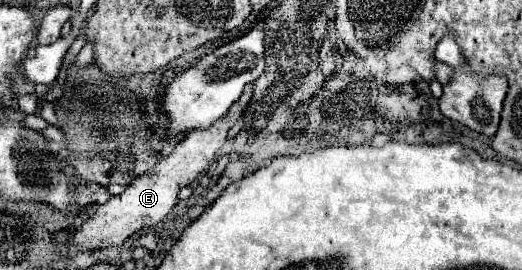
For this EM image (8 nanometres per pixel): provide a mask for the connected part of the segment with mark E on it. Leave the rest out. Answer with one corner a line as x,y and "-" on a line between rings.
246,86
238,102
230,106
228,114
224,118
218,118
210,128
192,130
184,140
180,140
168,156
164,156
152,170
138,176
120,196
112,196
106,204
98,206
98,210
70,236
70,244
82,246
88,250
102,250
110,246
120,246
128,236
138,232
144,226
156,226
160,220
168,216
168,212
178,204
178,192
180,188
192,184
198,174
206,170
206,166
212,162
216,152
222,148
222,144
228,138
230,128
238,122
238,118
244,112
244,106
252,98
252,86

